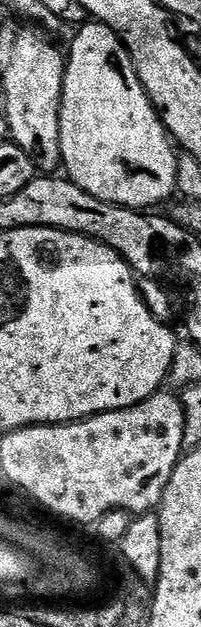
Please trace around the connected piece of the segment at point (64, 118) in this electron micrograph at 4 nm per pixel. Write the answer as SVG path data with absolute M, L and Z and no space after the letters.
M85 23L76 30L73 42L67 48L67 60L65 62L65 82L63 83L63 95L61 96L61 160L63 162L64 172L69 180L83 187L95 199L103 199L107 203L122 205L128 209L140 209L142 211L152 210L157 207L160 201L165 201L169 196L174 196L177 184L175 183L175 171L177 170L178 154L175 150L174 142L171 140L164 120L157 114L157 109L151 103L147 95L145 85L139 79L137 66L133 63L133 57L125 50L125 45L117 36L108 29L107 26L100 23Z

